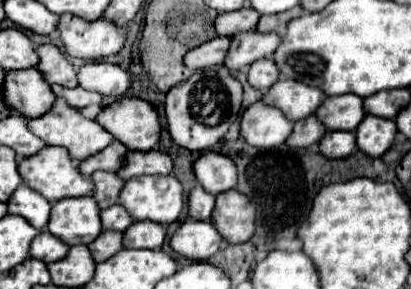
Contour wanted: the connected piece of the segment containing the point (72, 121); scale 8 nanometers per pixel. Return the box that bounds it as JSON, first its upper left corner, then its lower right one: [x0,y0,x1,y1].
[28,98,114,160]

